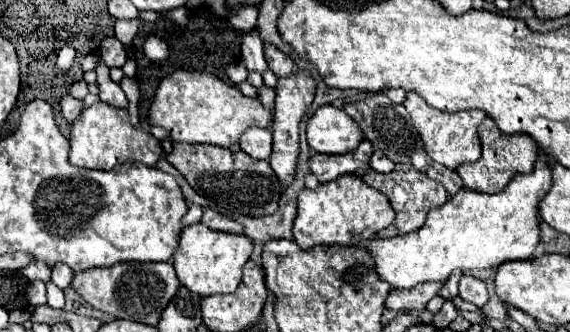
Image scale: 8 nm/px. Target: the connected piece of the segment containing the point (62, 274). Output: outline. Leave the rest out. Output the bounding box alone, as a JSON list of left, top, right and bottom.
[52,263,72,289]

